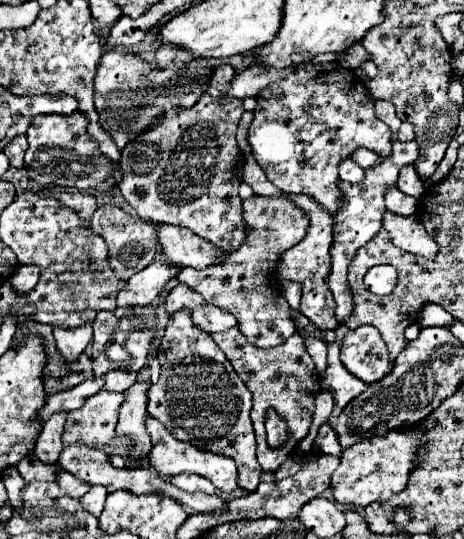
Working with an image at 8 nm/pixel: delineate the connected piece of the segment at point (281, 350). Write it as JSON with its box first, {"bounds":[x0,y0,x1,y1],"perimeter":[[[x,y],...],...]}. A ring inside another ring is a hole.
{"bounds":[212,328,320,472],"perimeter":[[[230,328],[228,332],[216,332],[212,334],[212,340],[220,346],[220,350],[226,354],[230,364],[234,366],[236,374],[244,380],[248,390],[252,392],[254,406],[252,406],[252,422],[256,430],[256,440],[258,440],[258,462],[264,472],[274,472],[296,448],[296,444],[308,434],[308,428],[312,424],[312,414],[314,414],[314,400],[320,394],[320,376],[314,372],[314,362],[304,346],[304,338],[300,334],[290,336],[284,344],[276,348],[256,348],[244,336],[240,334],[238,328]],[[276,408],[280,416],[284,416],[288,424],[288,432],[292,436],[288,438],[288,444],[284,448],[268,448],[266,444],[266,410]]]}

